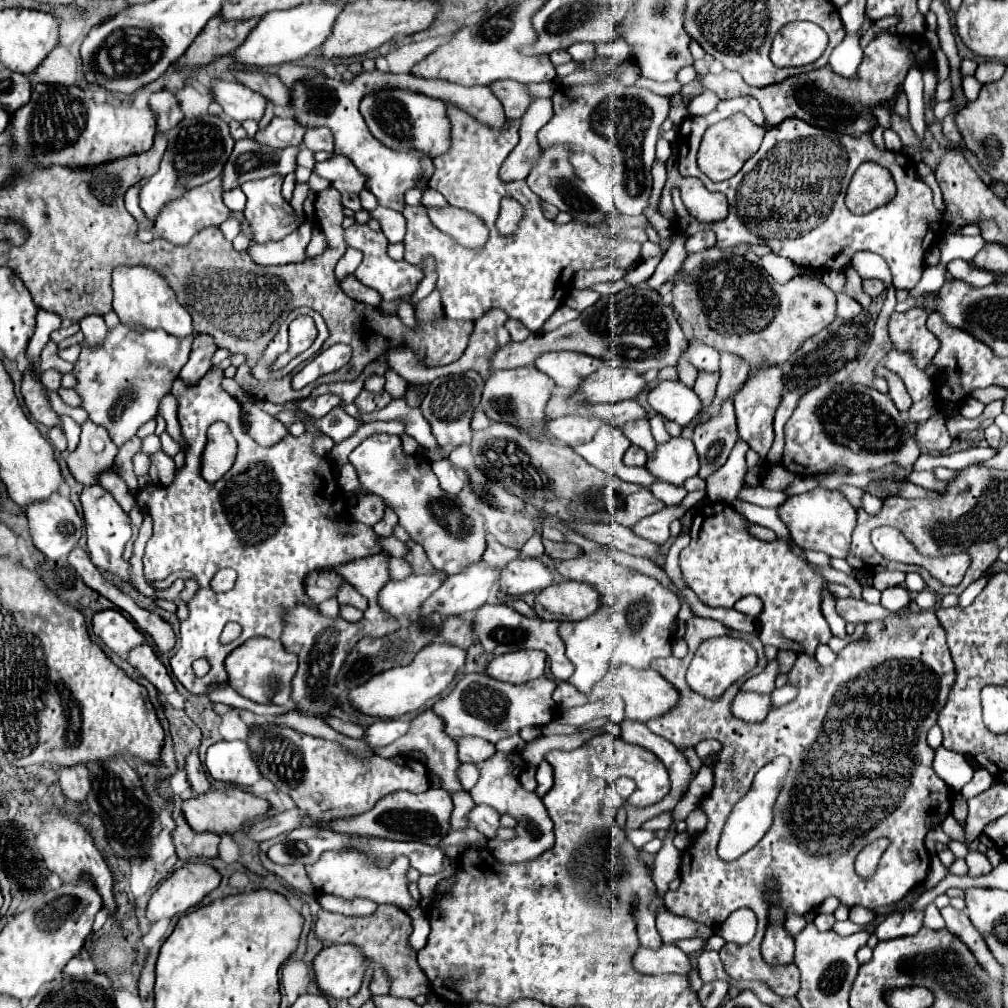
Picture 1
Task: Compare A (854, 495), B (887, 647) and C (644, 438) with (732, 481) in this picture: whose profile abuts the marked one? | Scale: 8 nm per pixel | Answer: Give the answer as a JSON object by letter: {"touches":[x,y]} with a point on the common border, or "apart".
{"A":"apart","B":"apart","C":"apart"}

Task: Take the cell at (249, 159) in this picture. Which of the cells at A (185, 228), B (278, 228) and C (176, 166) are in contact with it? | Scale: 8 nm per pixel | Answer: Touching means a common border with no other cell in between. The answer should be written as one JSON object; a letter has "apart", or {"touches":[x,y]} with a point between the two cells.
{"A":{"touches":[220,184]},"B":{"touches":[262,177]},"C":{"touches":[228,158]}}

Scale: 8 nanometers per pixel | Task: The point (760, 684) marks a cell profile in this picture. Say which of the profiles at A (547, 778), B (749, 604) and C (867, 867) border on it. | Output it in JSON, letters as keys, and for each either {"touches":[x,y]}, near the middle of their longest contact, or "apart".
{"A":"apart","B":"apart","C":"apart"}

